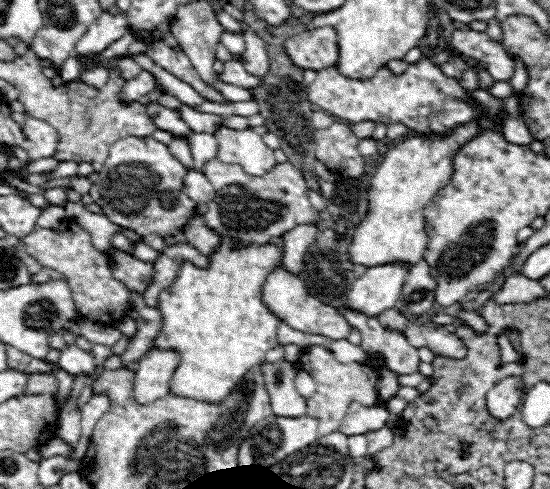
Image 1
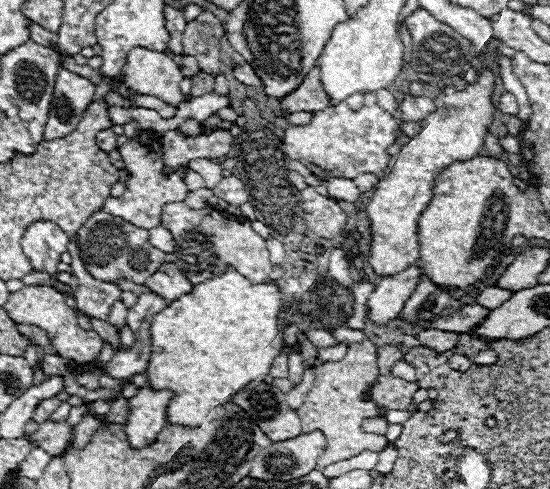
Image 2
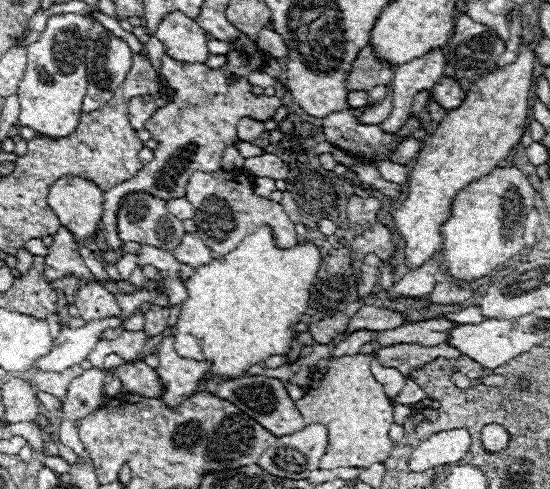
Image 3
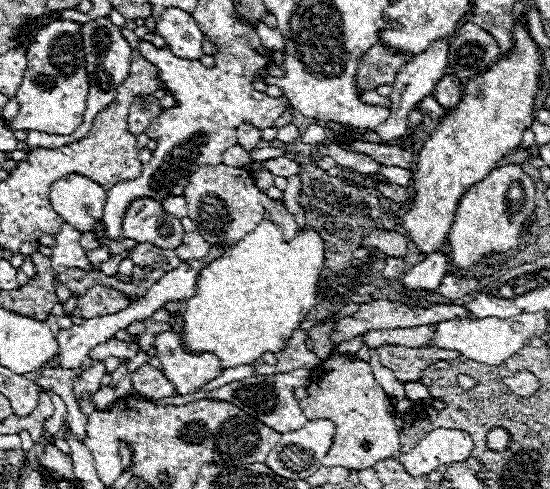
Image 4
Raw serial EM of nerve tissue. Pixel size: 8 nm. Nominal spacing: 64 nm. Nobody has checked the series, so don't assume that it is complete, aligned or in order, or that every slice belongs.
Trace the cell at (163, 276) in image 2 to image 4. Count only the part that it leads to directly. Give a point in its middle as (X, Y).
(193, 248)

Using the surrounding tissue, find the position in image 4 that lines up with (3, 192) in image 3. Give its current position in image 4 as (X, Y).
(3, 192)

